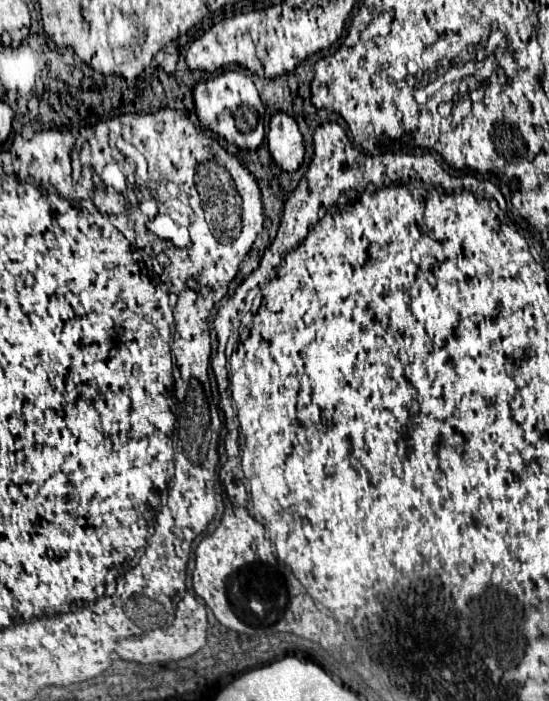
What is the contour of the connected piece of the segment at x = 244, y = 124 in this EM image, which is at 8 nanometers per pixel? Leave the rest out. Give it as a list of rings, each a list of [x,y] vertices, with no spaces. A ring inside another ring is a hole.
[[[225,71],[215,79],[195,85],[195,109],[203,129],[215,131],[239,149],[257,149],[265,139],[265,107],[253,81],[239,71]]]

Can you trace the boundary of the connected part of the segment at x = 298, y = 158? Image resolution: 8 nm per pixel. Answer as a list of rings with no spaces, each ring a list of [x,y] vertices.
[[[275,113],[271,117],[267,143],[271,157],[283,171],[293,173],[299,169],[305,159],[305,143],[301,129],[293,117],[289,117],[287,113]]]

